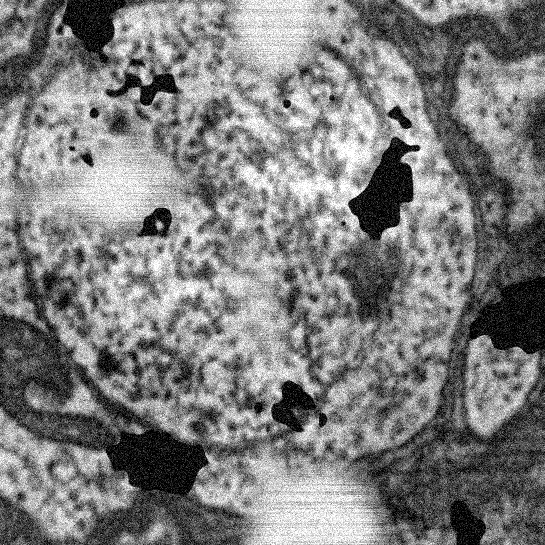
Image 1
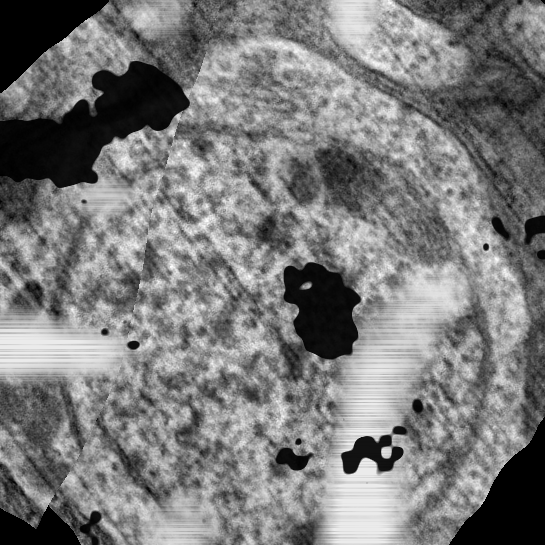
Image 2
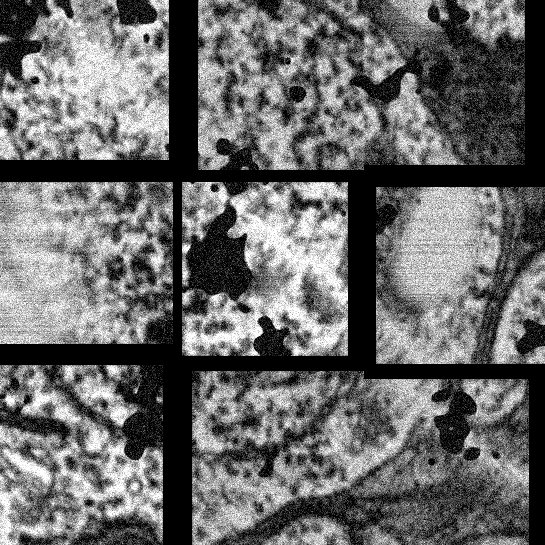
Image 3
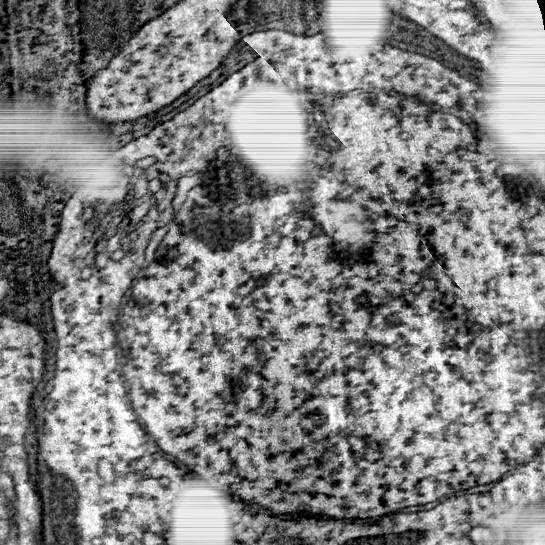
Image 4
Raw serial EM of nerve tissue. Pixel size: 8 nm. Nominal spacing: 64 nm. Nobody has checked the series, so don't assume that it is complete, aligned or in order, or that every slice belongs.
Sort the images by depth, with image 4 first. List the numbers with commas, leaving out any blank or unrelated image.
4, 3, 2, 1

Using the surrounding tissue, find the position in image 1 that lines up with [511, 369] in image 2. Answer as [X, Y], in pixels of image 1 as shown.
[353, 27]

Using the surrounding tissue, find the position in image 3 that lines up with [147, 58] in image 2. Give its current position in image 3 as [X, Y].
[356, 521]

